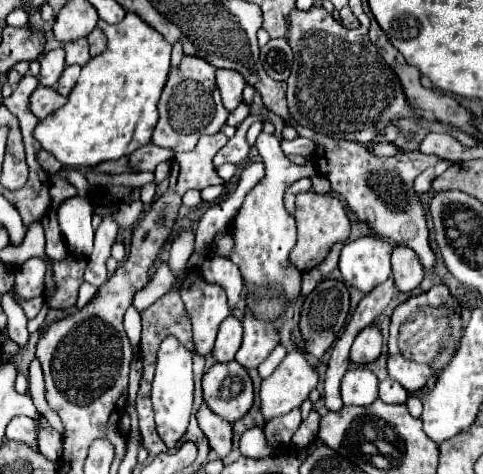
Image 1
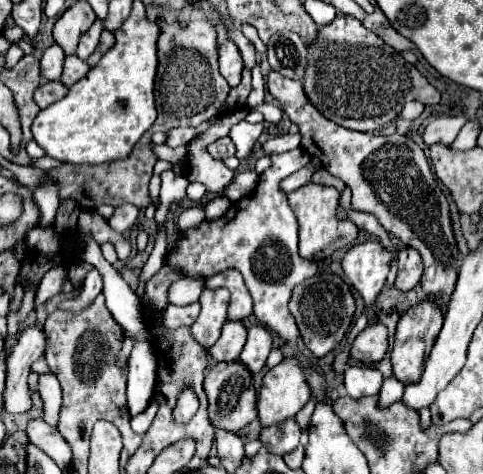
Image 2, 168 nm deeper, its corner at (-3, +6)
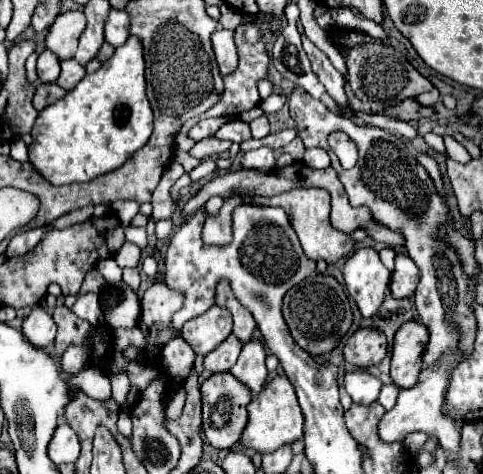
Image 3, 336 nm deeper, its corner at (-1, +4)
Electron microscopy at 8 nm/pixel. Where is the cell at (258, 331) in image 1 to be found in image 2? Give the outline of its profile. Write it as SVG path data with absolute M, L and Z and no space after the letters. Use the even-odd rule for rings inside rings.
M251 325L247 343L239 355L239 361L249 367L251 373L257 373L263 369L269 351L273 349L273 337L267 327L263 325Z

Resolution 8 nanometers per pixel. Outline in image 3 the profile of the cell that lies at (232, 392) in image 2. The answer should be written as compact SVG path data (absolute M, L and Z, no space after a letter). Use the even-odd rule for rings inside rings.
M215 373L201 385L201 401L203 433L207 441L217 449L233 447L247 425L247 405L251 401L251 391L243 383L239 383L231 373Z

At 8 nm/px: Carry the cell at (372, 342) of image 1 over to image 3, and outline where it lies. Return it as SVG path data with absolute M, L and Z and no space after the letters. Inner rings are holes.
M357 329L345 343L343 355L355 367L371 367L383 361L387 353L387 341L379 329Z

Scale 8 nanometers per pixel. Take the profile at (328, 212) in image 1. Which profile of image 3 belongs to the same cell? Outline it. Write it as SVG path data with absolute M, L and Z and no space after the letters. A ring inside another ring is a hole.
M293 189L293 191L287 191L287 193L281 193L281 195L275 195L275 197L253 197L251 203L253 205L277 205L277 207L283 207L285 213L289 215L289 221L301 241L301 247L305 251L305 255L313 261L317 259L325 259L327 263L335 263L343 257L349 257L351 251L355 249L353 241L349 235L337 231L331 221L329 221L329 211L331 211L331 205L329 205L329 193L325 189Z

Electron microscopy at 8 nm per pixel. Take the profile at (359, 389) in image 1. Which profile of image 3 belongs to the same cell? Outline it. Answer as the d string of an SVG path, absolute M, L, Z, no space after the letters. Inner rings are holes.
M353 371L345 375L345 389L351 395L353 403L361 403L361 405L369 405L373 401L377 401L379 391L381 391L381 381L377 377L373 377L367 371Z

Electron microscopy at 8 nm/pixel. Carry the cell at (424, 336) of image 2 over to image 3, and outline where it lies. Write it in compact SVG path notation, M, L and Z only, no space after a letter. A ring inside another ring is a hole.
M409 321L395 333L391 379L399 389L409 389L417 383L417 375L421 371L421 357L427 341L429 333L419 321Z

